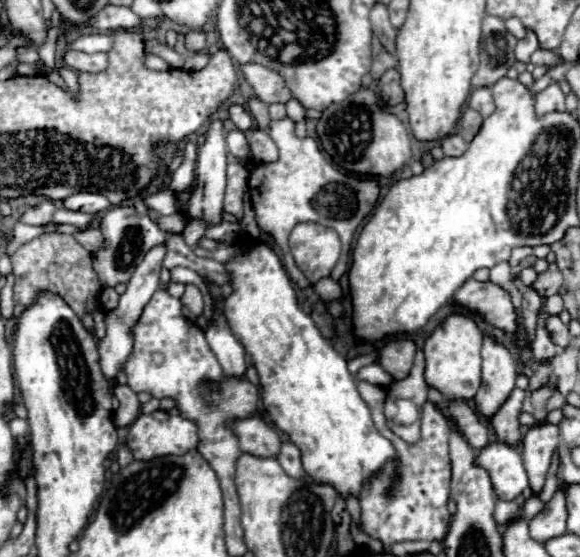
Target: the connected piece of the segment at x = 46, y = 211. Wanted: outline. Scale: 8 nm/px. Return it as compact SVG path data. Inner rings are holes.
M47 200L35 208L29 208L23 216L21 216L21 222L23 224L33 224L33 226L45 226L47 222L53 220L53 214L57 212L57 206L55 202Z

